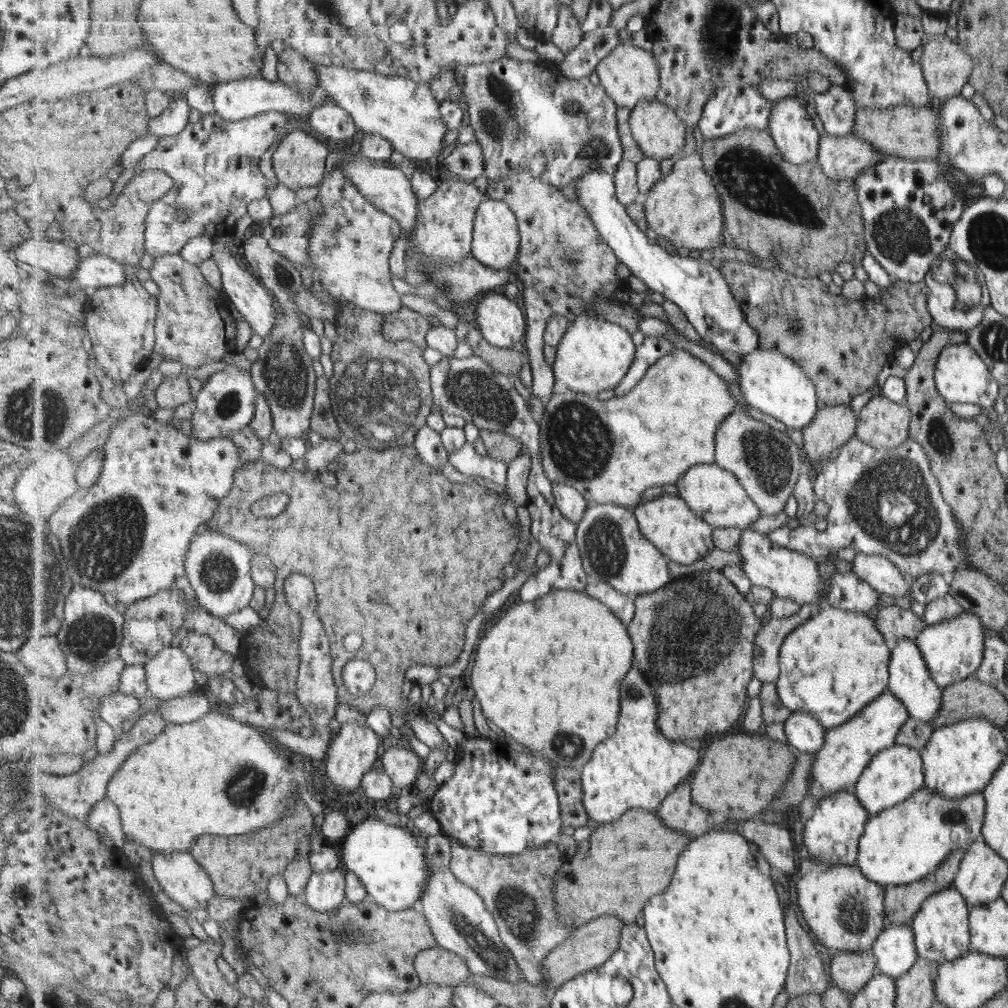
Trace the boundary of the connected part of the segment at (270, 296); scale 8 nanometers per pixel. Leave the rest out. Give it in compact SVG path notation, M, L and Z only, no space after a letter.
M233 235L225 237L217 237L215 239L215 251L212 254L220 272L223 288L227 293L227 298L230 303L242 315L242 318L250 325L254 333L262 338L267 338L271 335L271 331L276 327L279 320L279 308L277 307L274 294L261 282L252 269L247 269L239 261L235 255L235 249L231 246Z

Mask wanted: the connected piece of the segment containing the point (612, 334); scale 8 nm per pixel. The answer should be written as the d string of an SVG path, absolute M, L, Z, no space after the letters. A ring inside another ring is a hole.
M585 313L568 327L556 352L556 361L552 366L554 378L564 390L593 397L603 390L617 388L624 381L636 359L636 352L637 346L625 328L598 315Z

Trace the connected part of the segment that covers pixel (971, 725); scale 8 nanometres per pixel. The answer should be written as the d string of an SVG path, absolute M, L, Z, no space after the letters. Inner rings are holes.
M971 717L934 729L920 750L923 759L924 786L950 799L981 792L1005 758L1003 734L992 722Z

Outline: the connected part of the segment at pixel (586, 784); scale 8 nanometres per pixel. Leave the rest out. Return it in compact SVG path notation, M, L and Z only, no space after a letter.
M634 665L629 670L621 696L621 726L581 768L585 810L594 826L616 822L632 809L657 812L677 784L697 770L701 760L698 744L674 741L659 730L657 696L639 667Z

